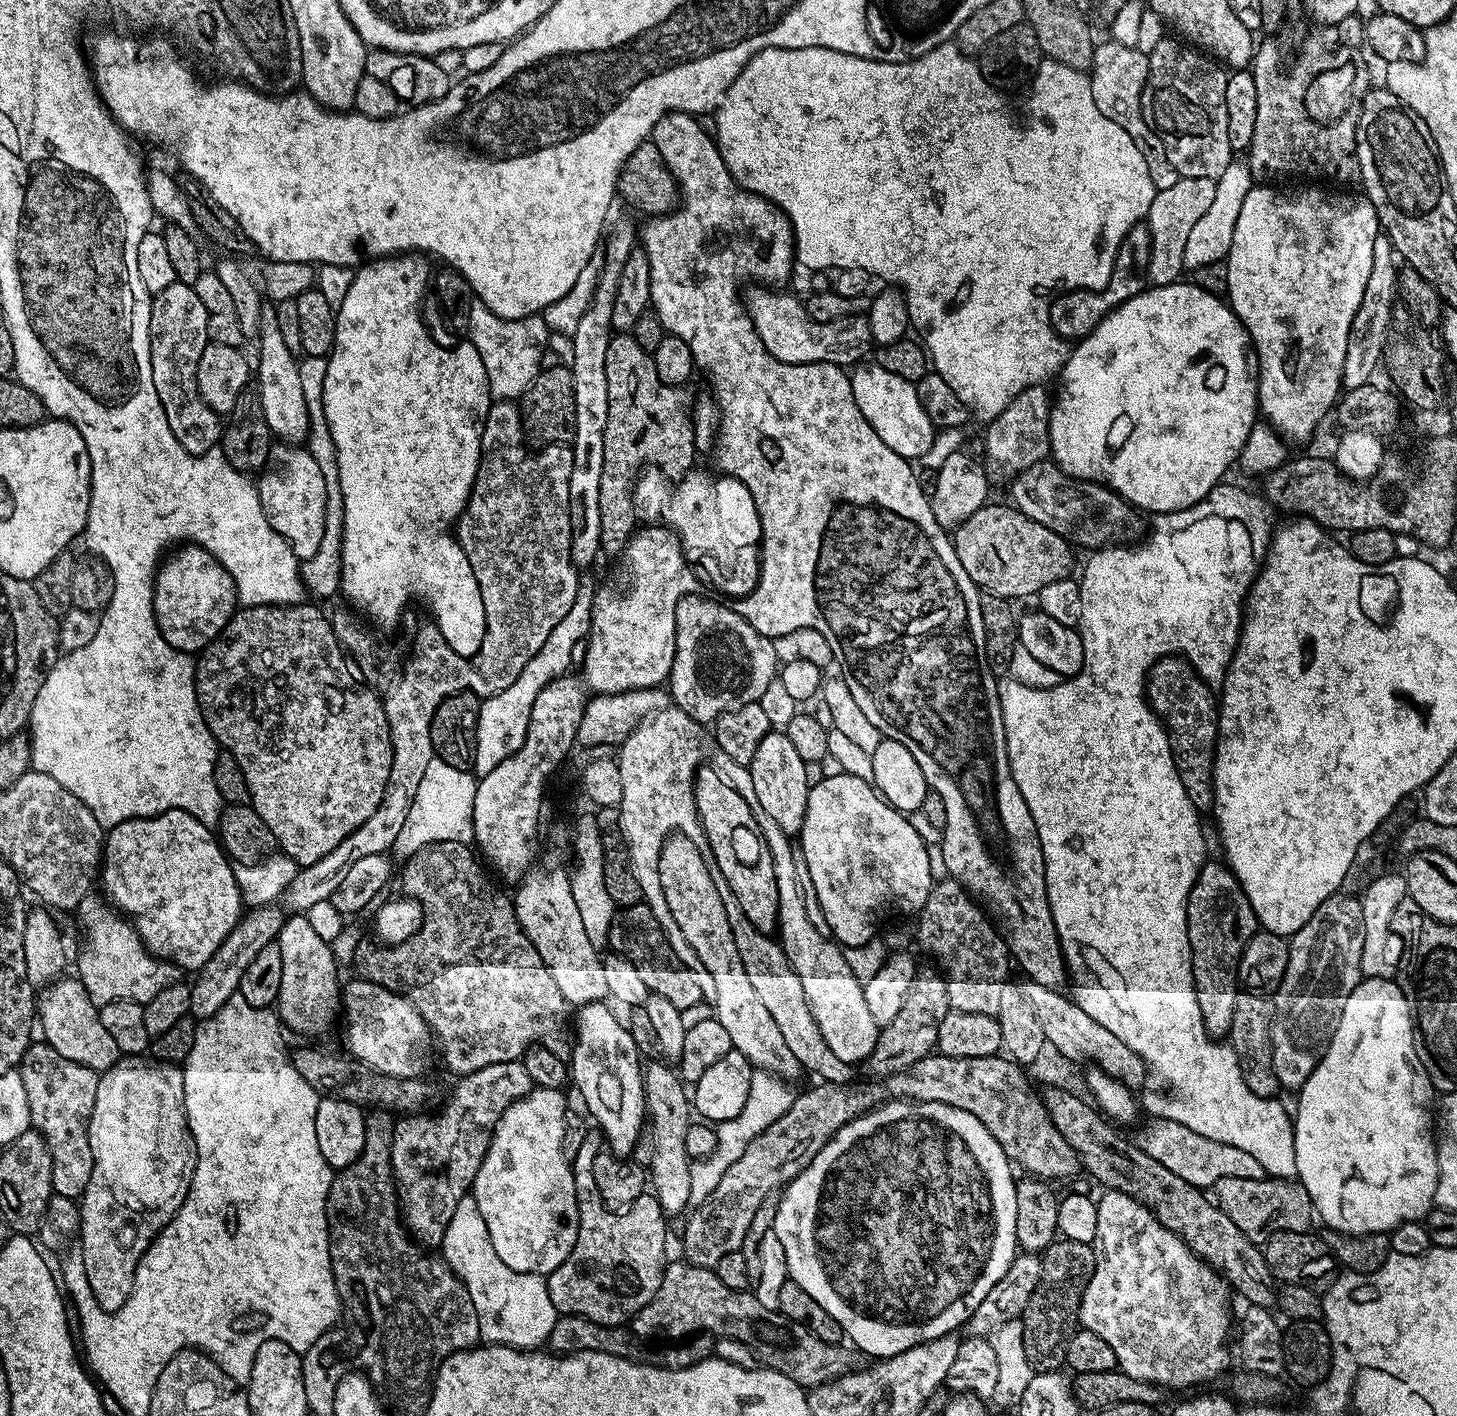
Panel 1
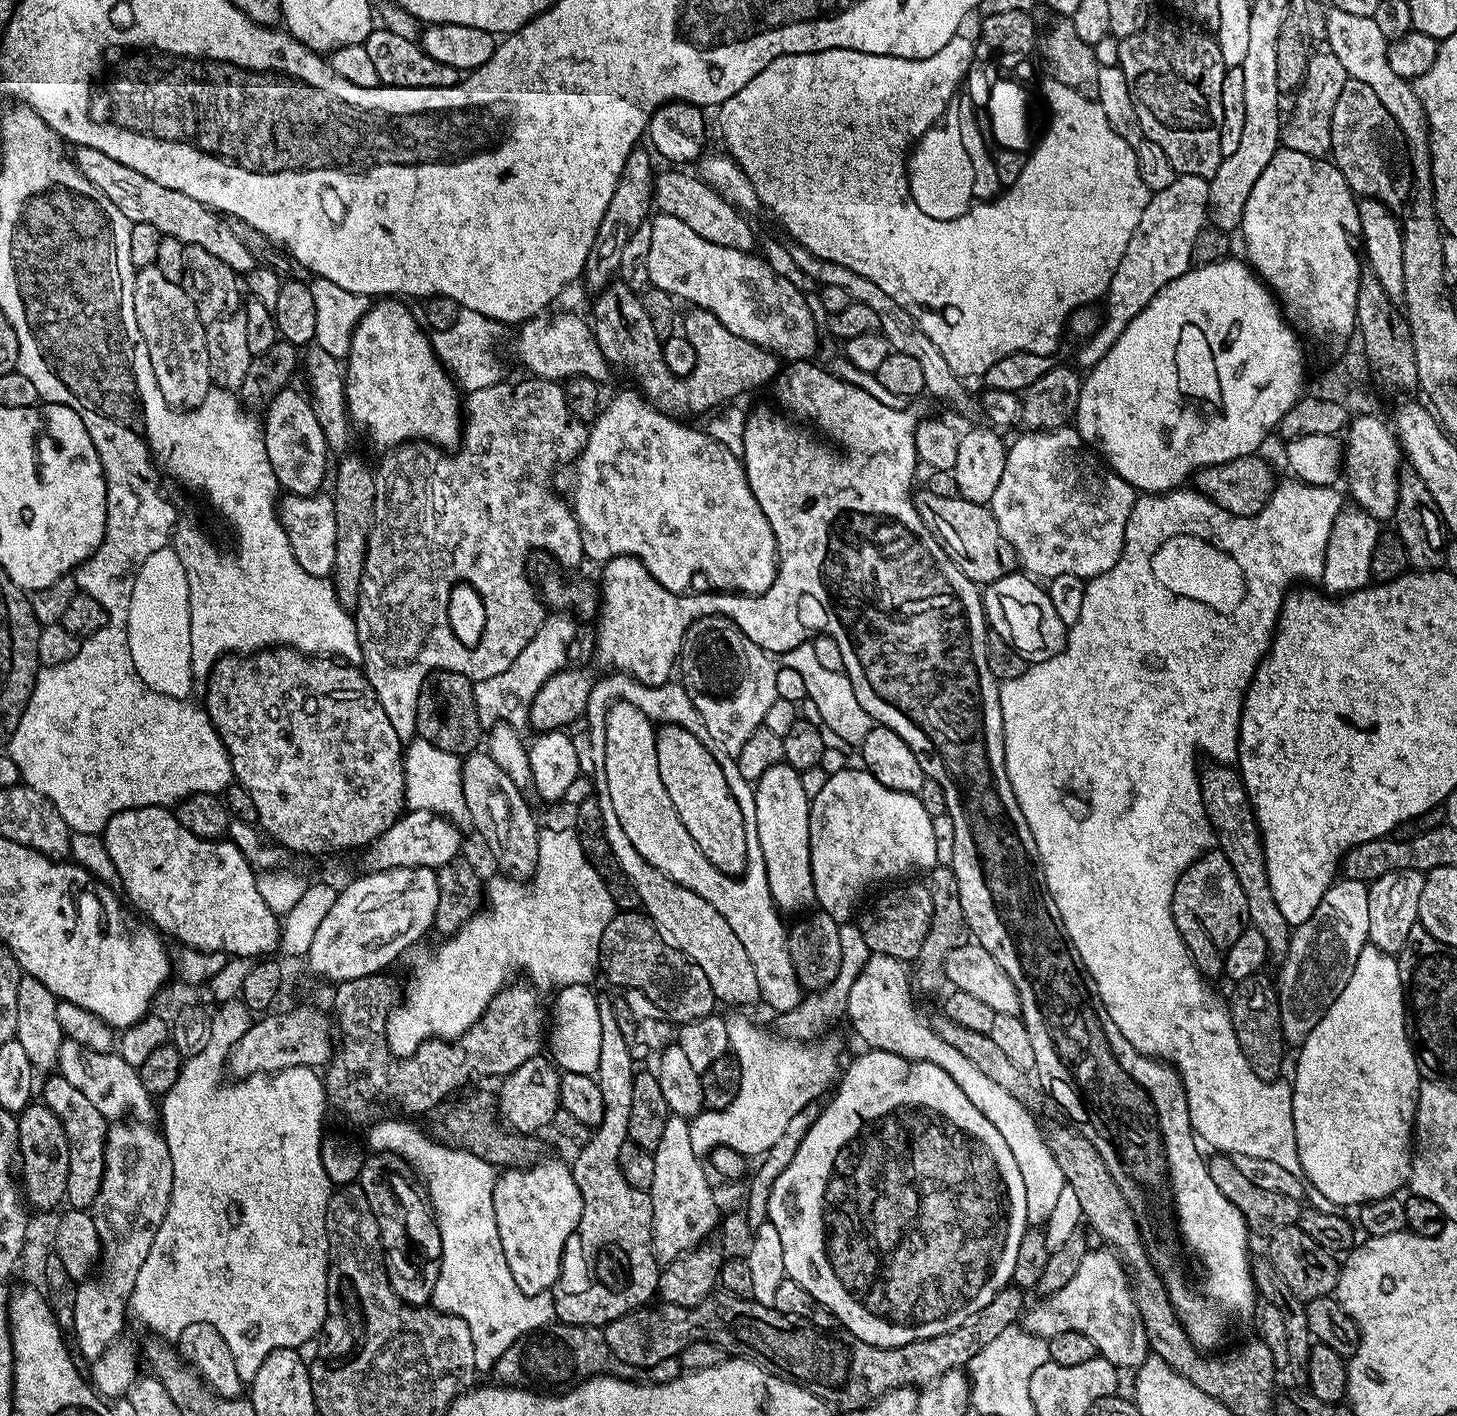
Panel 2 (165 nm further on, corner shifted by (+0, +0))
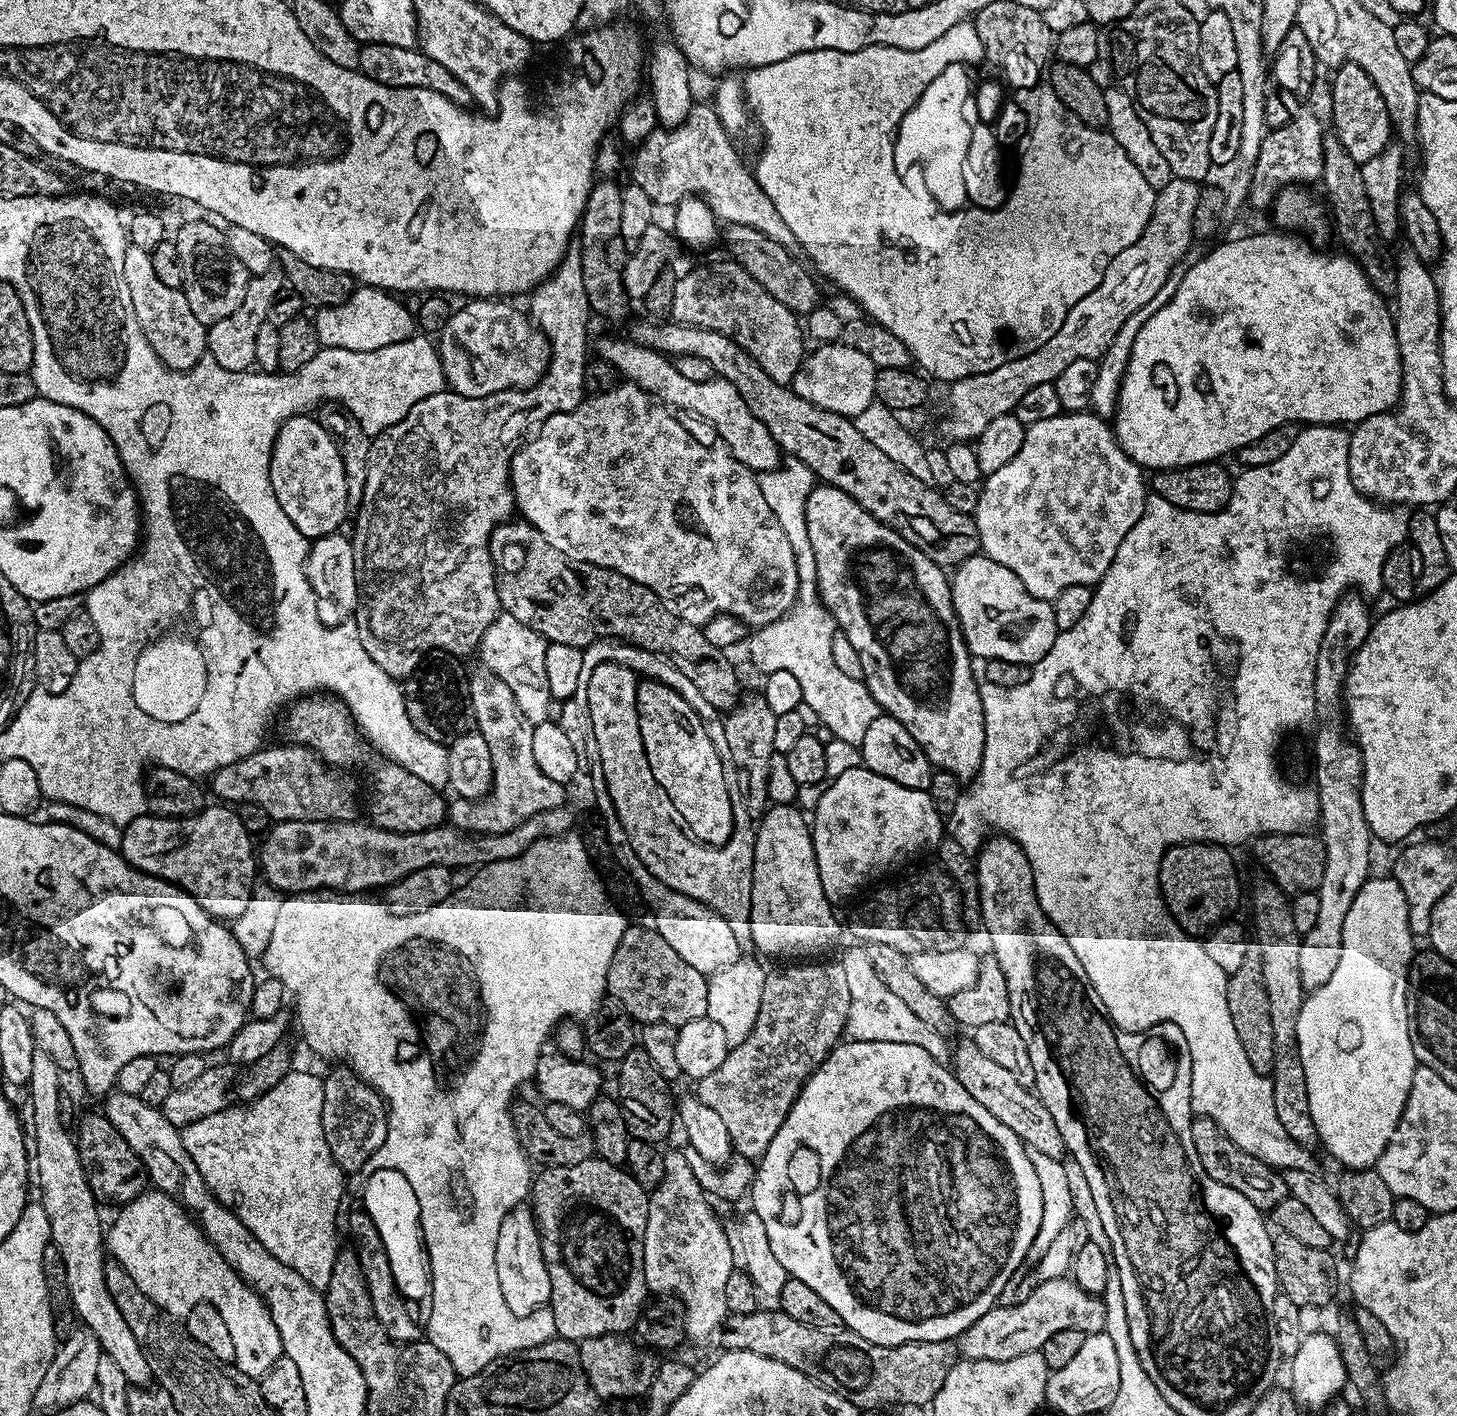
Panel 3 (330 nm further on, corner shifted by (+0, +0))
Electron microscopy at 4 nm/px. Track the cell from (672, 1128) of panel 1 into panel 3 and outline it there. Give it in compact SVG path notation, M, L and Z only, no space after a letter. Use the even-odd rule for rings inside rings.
M665 1151L662 1182L651 1189L648 1198L644 1235L646 1286L657 1297L679 1300L684 1307L687 1335L696 1340L706 1339L711 1332L719 1333L729 1319L726 1281L734 1270L733 1241L732 1244L728 1241L719 1218L704 1200L708 1201L705 1190L694 1176L685 1153Z

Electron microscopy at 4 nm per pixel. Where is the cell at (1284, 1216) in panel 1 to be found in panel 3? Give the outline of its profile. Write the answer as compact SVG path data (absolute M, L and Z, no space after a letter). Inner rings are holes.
M1196 1116L1193 1119L1192 1137L1194 1150L1198 1150L1202 1166L1206 1166L1206 1174L1210 1174L1214 1182L1222 1182L1222 1186L1238 1190L1238 1194L1245 1196L1253 1206L1260 1209L1261 1213L1271 1213L1272 1208L1278 1206L1278 1202L1289 1196L1283 1175L1254 1154L1246 1154L1246 1150L1235 1144L1209 1116Z

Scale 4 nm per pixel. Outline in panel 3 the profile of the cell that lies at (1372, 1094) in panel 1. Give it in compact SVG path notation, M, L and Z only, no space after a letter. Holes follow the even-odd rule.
M1373 875L1358 890L1354 902L1350 902L1350 910L1346 913L1346 922L1342 926L1342 958L1338 958L1338 966L1334 966L1334 974L1330 974L1330 980L1318 986L1313 992L1307 993L1304 1005L1298 1014L1298 1030L1296 1041L1302 1058L1302 1066L1306 1070L1306 1094L1310 1094L1310 1118L1314 1118L1316 1135L1319 1143L1337 1160L1344 1164L1345 1169L1372 1168L1376 1159L1386 1150L1394 1130L1398 1126L1400 1116L1406 1107L1406 1098L1410 1094L1410 1082L1414 1082L1414 1070L1418 1067L1418 1061L1414 1054L1412 1039L1408 1033L1408 968L1412 964L1414 955L1414 937L1410 930L1410 918L1408 917L1408 903L1402 886L1391 875Z

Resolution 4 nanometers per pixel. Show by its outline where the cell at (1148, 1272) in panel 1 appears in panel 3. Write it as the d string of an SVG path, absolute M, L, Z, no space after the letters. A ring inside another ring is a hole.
M1072 1278L1037 1283L1034 1294L1013 1308L991 1308L959 1337L958 1352L966 1360L1005 1360L1039 1352L1046 1338L1058 1330L1082 1330L1085 1334L1105 1331L1108 1309L1099 1295L1092 1295Z

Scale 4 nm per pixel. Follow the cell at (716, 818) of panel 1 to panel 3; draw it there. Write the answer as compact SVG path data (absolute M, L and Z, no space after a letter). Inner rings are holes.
M647 678L641 679L636 685L636 709L646 762L650 762L650 770L658 786L670 794L670 802L674 802L674 810L678 810L683 818L685 828L701 844L725 844L732 837L733 793L717 741L712 741L704 725L705 717L692 709L686 699L678 694L678 690Z

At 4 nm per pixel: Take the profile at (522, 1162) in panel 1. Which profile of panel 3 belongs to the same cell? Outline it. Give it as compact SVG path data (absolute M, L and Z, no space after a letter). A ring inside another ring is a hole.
M528 1206L514 1208L506 1214L502 1226L498 1226L498 1242L494 1246L494 1266L498 1266L498 1286L502 1286L502 1298L516 1316L529 1316L551 1301L550 1274L542 1254L540 1227Z

